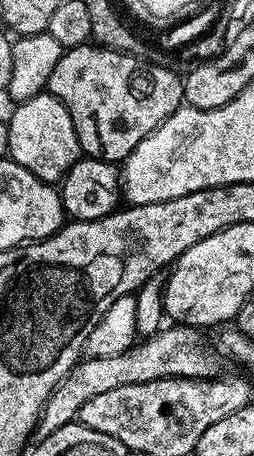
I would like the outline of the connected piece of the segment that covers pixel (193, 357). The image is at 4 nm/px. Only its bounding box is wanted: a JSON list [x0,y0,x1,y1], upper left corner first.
[37,325,220,435]

